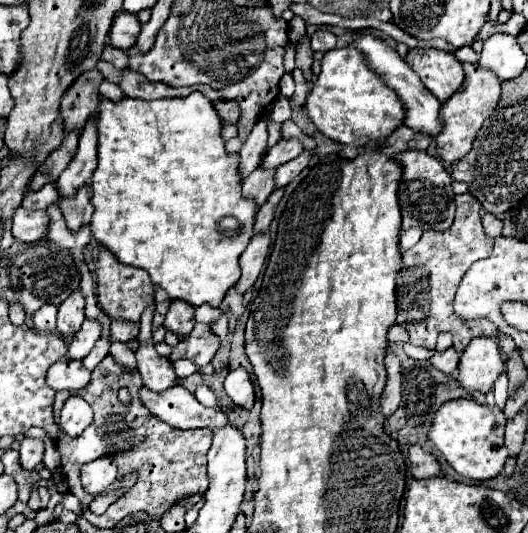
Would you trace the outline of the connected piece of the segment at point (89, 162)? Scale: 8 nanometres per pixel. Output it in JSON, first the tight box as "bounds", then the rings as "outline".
{"bounds":[57,116,97,198],"outline":[[[95,116],[87,120],[85,128],[81,130],[79,150],[73,162],[63,170],[63,174],[57,180],[61,198],[73,196],[77,188],[89,182],[89,176],[93,176],[93,168],[97,168],[97,124],[93,124],[93,120]]]}

